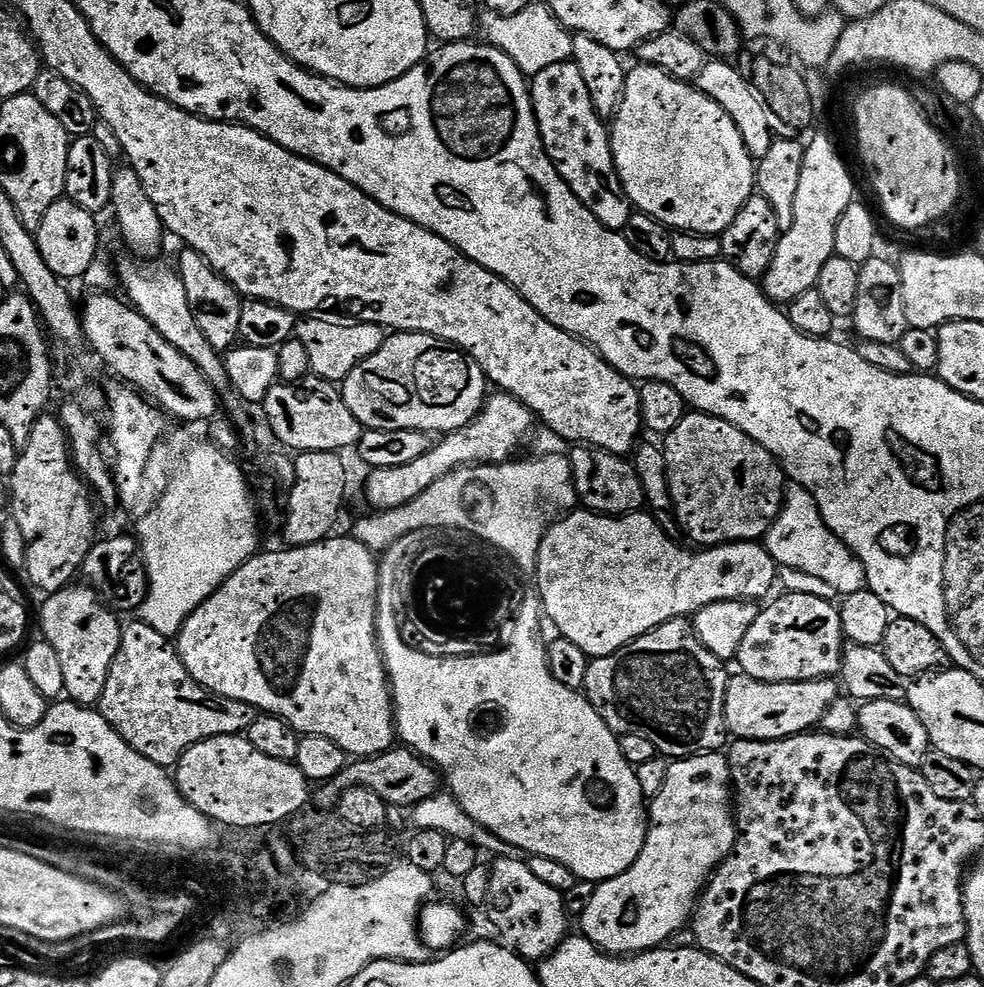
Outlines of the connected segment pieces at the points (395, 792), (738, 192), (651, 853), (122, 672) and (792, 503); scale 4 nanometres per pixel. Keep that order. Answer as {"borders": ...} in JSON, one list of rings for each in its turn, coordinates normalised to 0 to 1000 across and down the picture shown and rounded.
{"borders":[[[[410,756],[399,757],[397,762],[389,762],[387,766],[377,768],[362,768],[355,773],[354,777],[330,793],[325,803],[320,803],[319,811],[327,818],[333,819],[342,814],[348,803],[357,798],[375,798],[384,804],[399,820],[415,819],[418,820],[424,815],[428,815],[433,809],[444,805],[449,798],[449,786],[440,775],[434,770],[423,765],[417,758]]],[[[647,64],[645,68],[646,70],[641,70],[638,73],[634,98],[620,126],[622,159],[639,205],[643,212],[649,213],[653,218],[665,220],[666,223],[673,225],[681,233],[732,239],[740,232],[742,225],[746,225],[746,221],[750,221],[750,213],[754,213],[754,209],[758,209],[758,205],[768,195],[769,163],[765,162],[758,152],[758,144],[754,140],[750,128],[746,128],[746,120],[742,120],[742,116],[738,116],[738,111],[734,111],[734,107],[730,103],[726,103],[721,97],[713,95],[710,89],[704,87],[700,82],[685,79],[663,65]]],[[[723,762],[684,771],[678,780],[677,793],[662,812],[659,824],[658,851],[652,865],[637,883],[606,896],[606,902],[587,934],[591,938],[590,945],[619,968],[663,964],[694,943],[697,934],[700,935],[704,929],[725,881],[744,863],[748,855],[748,832],[739,765]]],[[[137,630],[127,631],[122,642],[122,658],[112,675],[112,683],[108,687],[108,699],[104,699],[100,719],[112,732],[112,736],[127,750],[132,757],[140,760],[152,772],[162,778],[178,779],[193,756],[218,746],[242,746],[251,743],[252,738],[260,730],[262,719],[250,711],[242,711],[238,707],[230,707],[217,703],[207,697],[189,679],[180,653],[161,638],[150,632]]],[[[814,490],[800,491],[797,512],[774,550],[785,568],[794,576],[802,575],[805,580],[814,580],[815,583],[847,596],[851,605],[857,606],[881,597],[880,573],[847,541],[843,533],[839,533],[831,517],[831,509]]]]}

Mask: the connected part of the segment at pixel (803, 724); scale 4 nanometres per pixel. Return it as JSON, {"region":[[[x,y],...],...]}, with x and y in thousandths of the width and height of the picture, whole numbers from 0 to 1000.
{"region":[[[748,683],[738,695],[738,736],[750,750],[798,750],[804,746],[815,746],[836,730],[837,724],[855,705],[855,690],[843,685],[784,693]]]}

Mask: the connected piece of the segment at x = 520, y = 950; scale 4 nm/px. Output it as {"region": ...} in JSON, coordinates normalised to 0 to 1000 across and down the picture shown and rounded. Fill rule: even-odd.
{"region":[[[532,870],[508,871],[499,876],[499,881],[496,916],[500,920],[500,936],[508,943],[507,951],[534,973],[552,974],[579,944],[579,925],[573,917],[573,905],[550,894]]]}

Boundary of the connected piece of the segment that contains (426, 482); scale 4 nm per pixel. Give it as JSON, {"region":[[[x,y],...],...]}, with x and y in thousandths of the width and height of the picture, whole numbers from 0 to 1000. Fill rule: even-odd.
{"region":[[[505,396],[504,401],[497,400],[492,406],[488,418],[474,432],[454,439],[451,446],[442,451],[439,457],[429,460],[429,464],[421,464],[417,472],[400,472],[399,474],[380,474],[374,482],[374,507],[379,516],[389,517],[403,515],[429,501],[429,496],[437,496],[445,484],[457,480],[463,474],[474,474],[482,470],[514,470],[525,461],[524,457],[537,446],[541,438],[543,422],[541,416],[526,407],[526,403],[514,397]]]}

